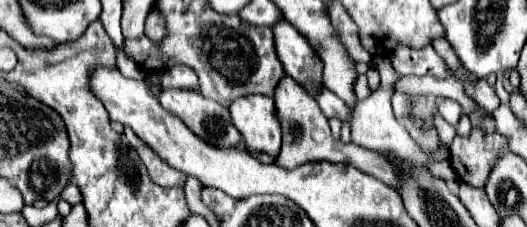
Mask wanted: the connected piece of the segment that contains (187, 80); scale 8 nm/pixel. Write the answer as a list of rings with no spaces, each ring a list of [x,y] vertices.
[[[174,65],[162,75],[164,89],[198,89],[196,73],[186,65]]]

